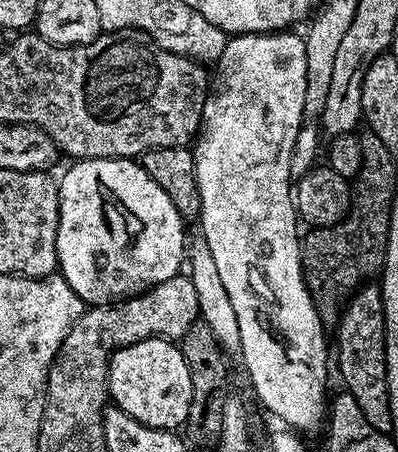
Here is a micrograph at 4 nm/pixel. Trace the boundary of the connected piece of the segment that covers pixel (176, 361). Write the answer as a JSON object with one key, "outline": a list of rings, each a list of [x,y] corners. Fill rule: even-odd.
{"outline":[[[140,340],[117,349],[109,358],[109,400],[141,424],[180,429],[191,410],[191,374],[180,347],[172,340]]]}

